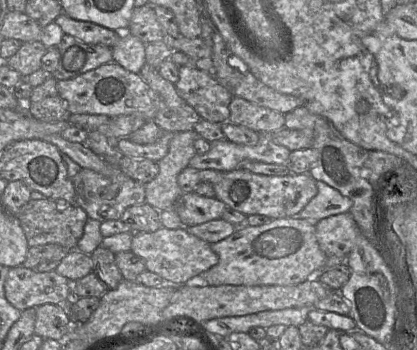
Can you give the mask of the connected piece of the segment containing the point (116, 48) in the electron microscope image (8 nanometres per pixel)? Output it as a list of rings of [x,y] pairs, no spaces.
[[[121,32],[119,41],[111,47],[113,62],[132,73],[139,73],[146,64],[145,44],[129,34]]]

